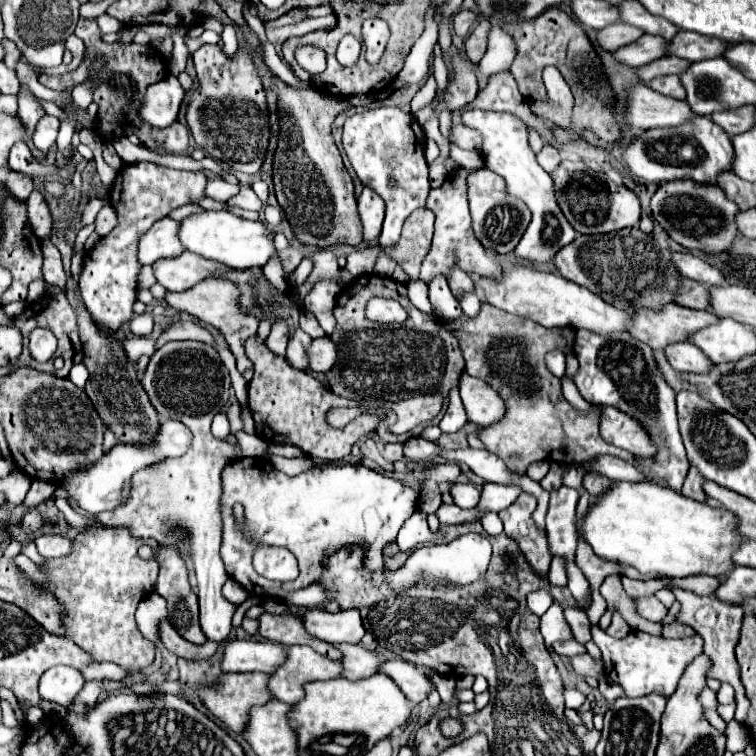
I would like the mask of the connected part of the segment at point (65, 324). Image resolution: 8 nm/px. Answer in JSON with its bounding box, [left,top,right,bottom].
[31,292,81,378]

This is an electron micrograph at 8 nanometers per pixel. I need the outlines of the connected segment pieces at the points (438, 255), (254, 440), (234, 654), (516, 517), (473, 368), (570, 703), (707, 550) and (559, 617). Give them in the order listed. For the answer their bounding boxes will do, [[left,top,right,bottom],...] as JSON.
[[421,170,501,282],[235,430,261,456],[221,640,285,672],[499,494,549,576],[441,302,635,476],[563,688,585,710],[579,482,743,578],[541,602,571,648]]

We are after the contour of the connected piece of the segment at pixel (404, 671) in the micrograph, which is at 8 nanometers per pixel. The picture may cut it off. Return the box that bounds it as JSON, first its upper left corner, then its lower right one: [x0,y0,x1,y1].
[379,660,431,704]

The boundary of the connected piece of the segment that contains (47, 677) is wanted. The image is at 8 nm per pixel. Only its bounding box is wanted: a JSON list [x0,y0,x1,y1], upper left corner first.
[39,666,85,706]

